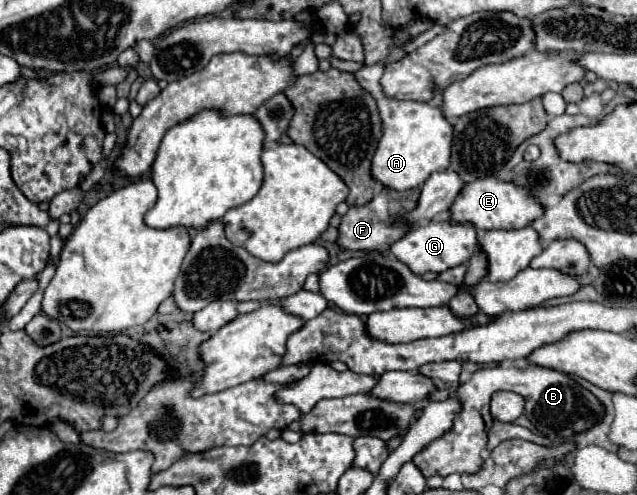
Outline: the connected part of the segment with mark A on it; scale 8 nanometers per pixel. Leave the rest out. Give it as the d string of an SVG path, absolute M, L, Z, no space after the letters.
M377 63L371 67L363 67L361 71L355 73L359 85L375 97L383 119L383 137L373 157L371 171L373 171L373 177L381 181L385 187L391 187L395 191L407 191L423 185L431 173L445 171L449 167L453 125L445 119L439 107L433 107L429 103L419 103L419 101L399 101L399 99L385 97L383 87L379 83L383 69L385 69L385 63Z

